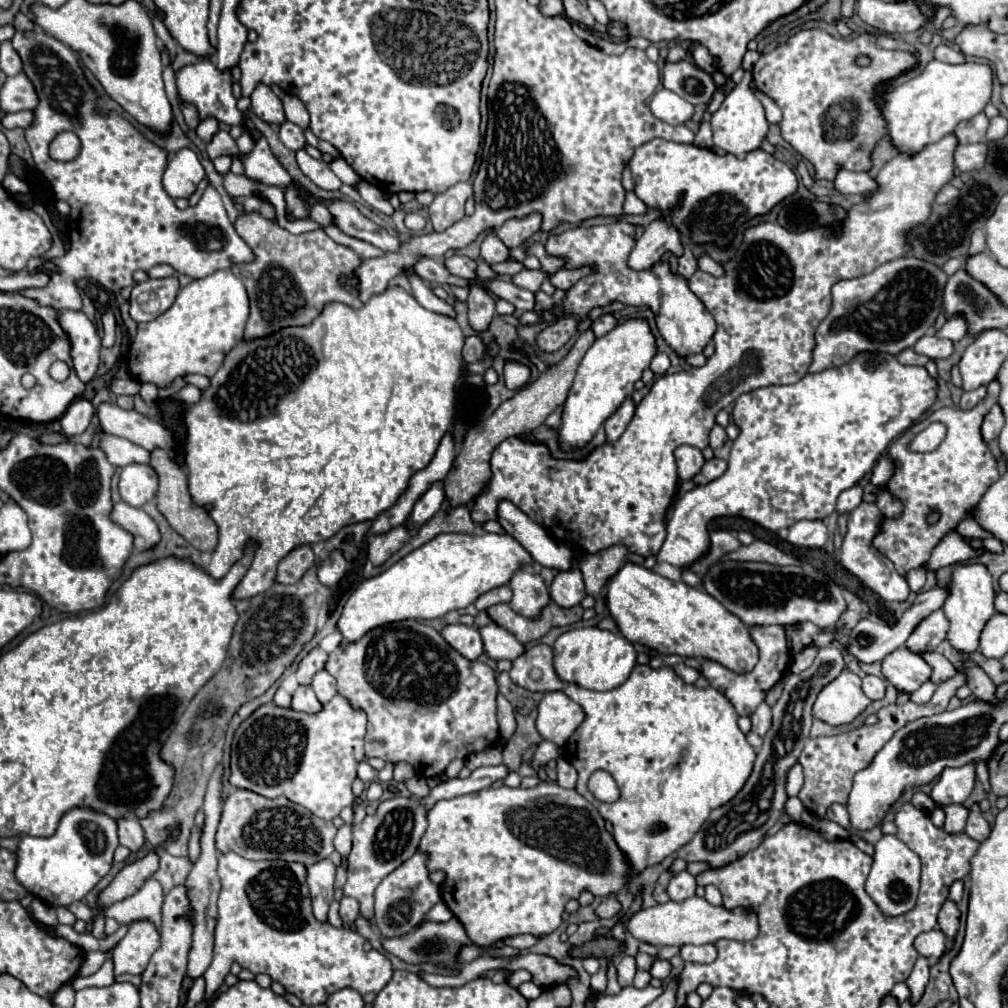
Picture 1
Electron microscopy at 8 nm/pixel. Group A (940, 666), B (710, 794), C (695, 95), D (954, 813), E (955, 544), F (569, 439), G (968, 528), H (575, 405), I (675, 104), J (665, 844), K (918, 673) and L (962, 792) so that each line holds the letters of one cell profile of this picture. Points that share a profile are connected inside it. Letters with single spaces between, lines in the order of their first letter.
A
B J
C
D
E
F H
G
I
K
L

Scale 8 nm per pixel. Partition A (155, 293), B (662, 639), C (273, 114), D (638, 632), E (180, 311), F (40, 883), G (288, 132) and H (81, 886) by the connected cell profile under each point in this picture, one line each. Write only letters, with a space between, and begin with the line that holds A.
A
B D
C
E
F H
G

